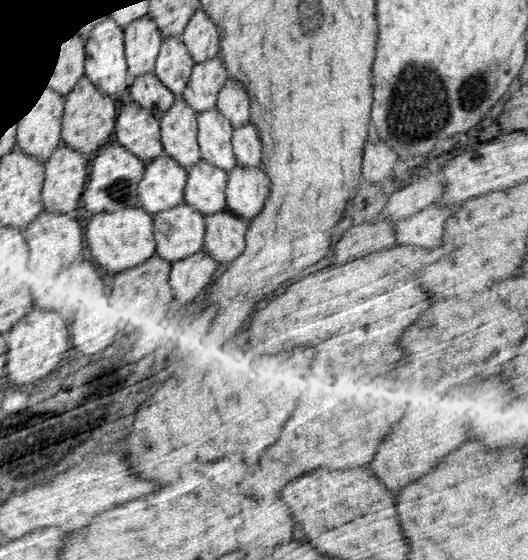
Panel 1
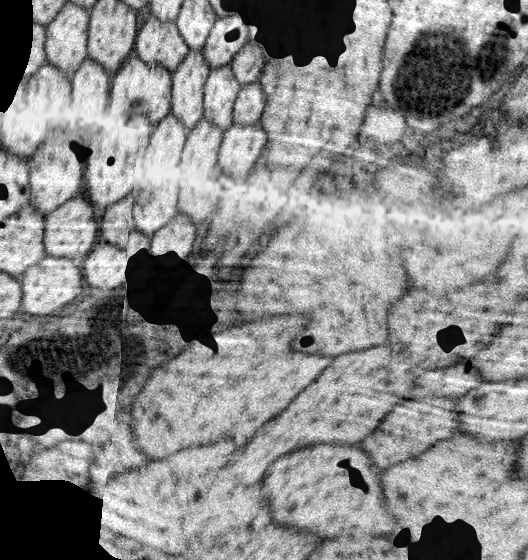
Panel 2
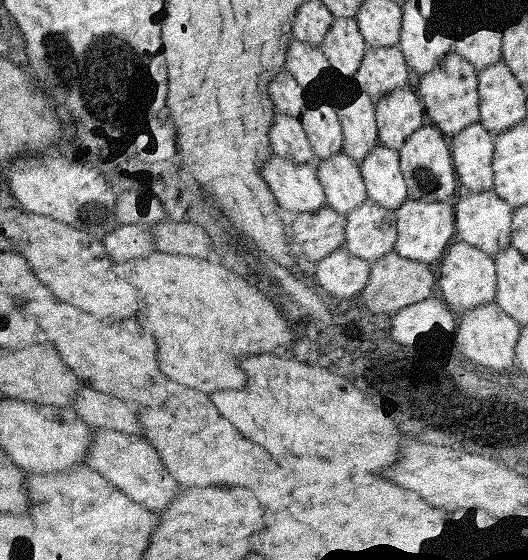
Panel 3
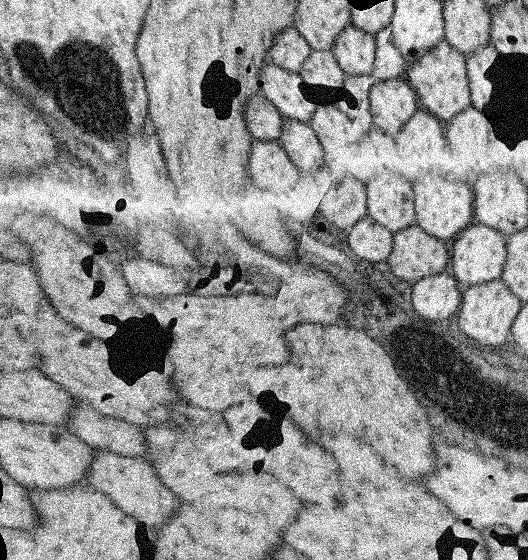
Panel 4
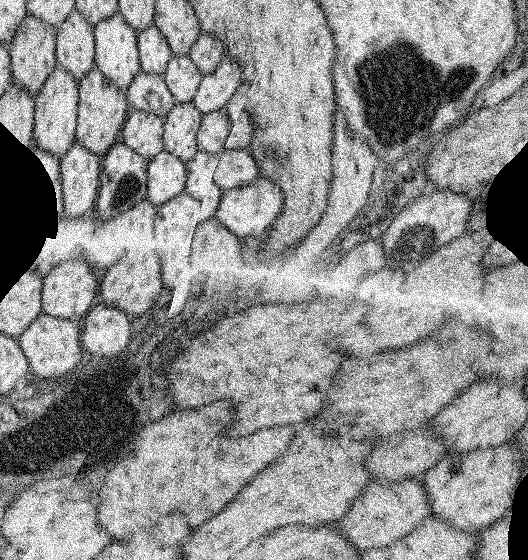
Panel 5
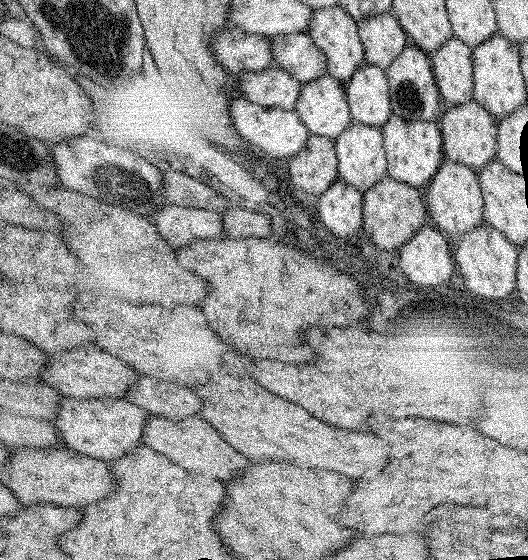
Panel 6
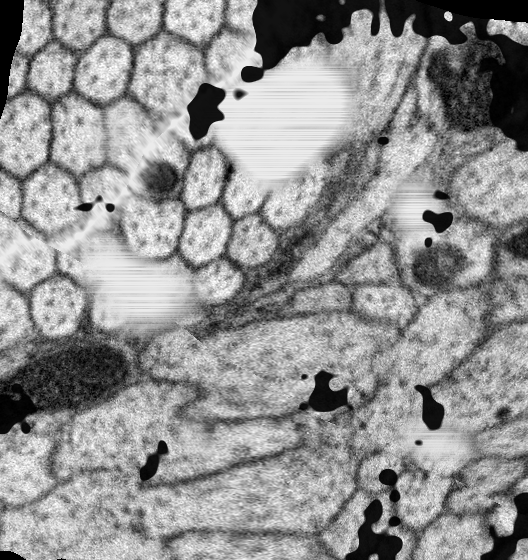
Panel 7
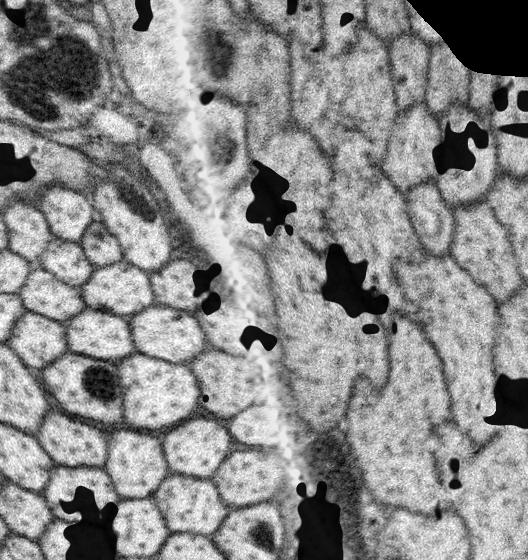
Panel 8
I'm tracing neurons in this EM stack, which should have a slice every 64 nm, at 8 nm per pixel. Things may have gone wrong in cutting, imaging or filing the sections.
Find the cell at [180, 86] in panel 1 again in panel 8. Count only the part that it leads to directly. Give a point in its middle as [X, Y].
[0, 274]

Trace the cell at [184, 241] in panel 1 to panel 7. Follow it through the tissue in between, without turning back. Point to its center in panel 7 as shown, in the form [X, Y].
[203, 236]

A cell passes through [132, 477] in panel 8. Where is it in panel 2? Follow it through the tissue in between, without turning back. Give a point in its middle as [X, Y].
[55, 174]

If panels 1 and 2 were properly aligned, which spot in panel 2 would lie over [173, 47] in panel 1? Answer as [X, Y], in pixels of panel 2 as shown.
[192, 3]

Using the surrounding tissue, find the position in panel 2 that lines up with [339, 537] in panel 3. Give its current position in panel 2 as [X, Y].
[171, 533]

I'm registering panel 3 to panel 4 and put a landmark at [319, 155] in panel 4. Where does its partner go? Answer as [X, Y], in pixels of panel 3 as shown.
[334, 133]

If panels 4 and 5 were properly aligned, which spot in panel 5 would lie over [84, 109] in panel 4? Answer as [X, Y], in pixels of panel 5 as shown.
[405, 125]

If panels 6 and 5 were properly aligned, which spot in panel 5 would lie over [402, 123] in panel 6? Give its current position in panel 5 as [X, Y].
[137, 204]

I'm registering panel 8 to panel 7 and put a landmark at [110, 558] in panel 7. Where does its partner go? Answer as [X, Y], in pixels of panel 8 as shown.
[524, 448]

